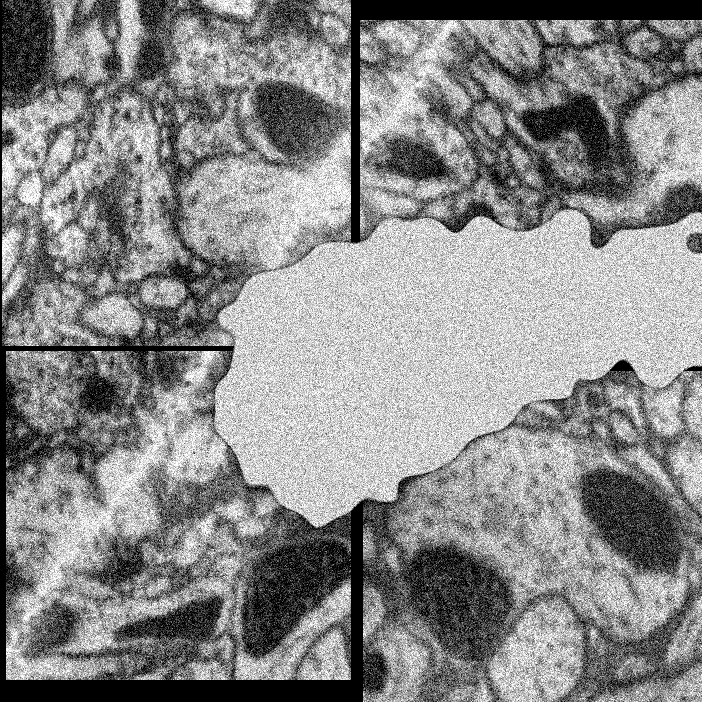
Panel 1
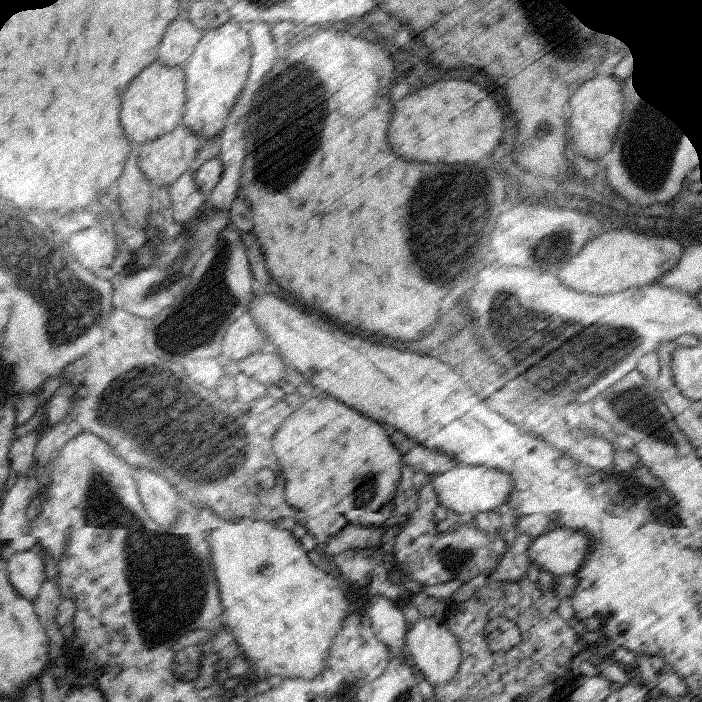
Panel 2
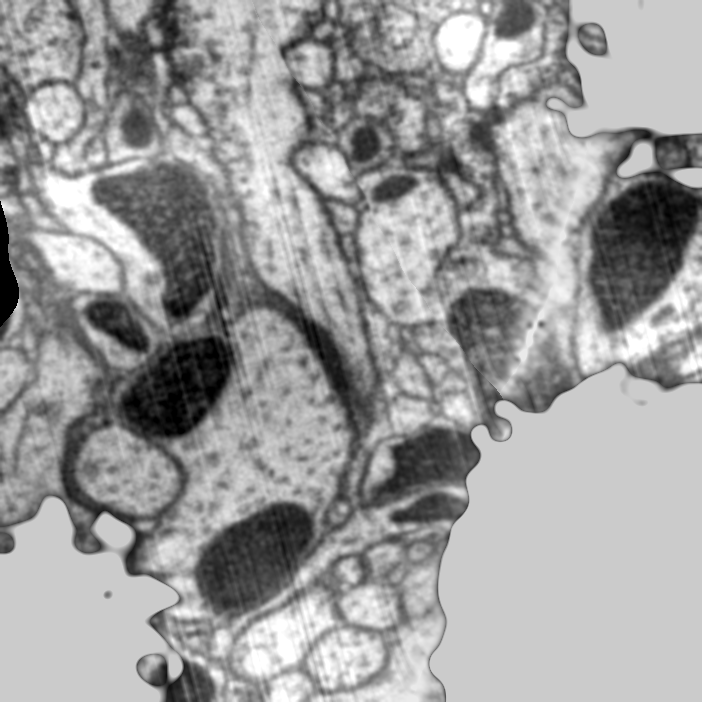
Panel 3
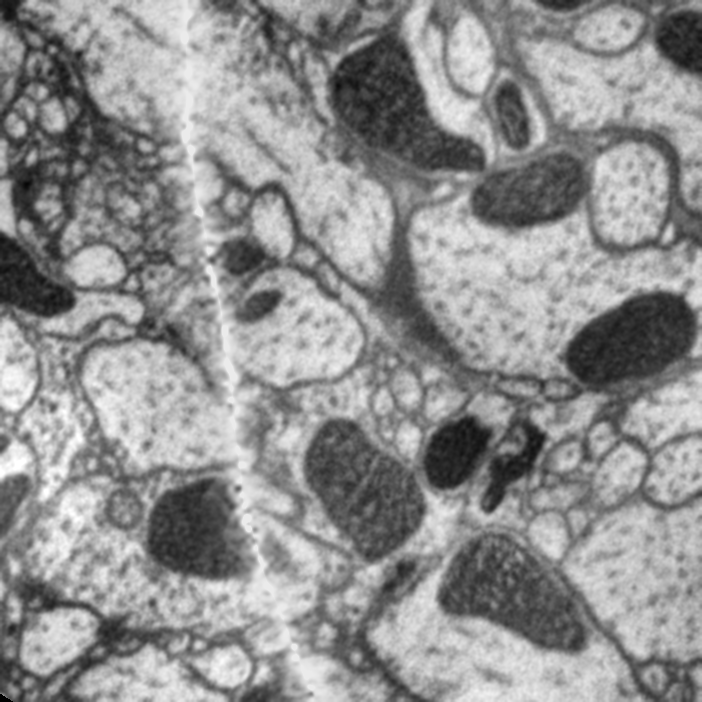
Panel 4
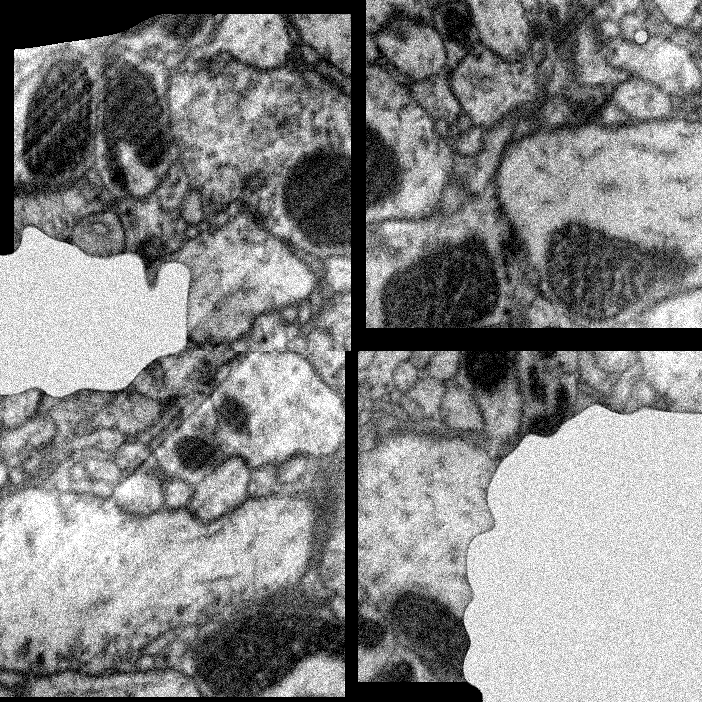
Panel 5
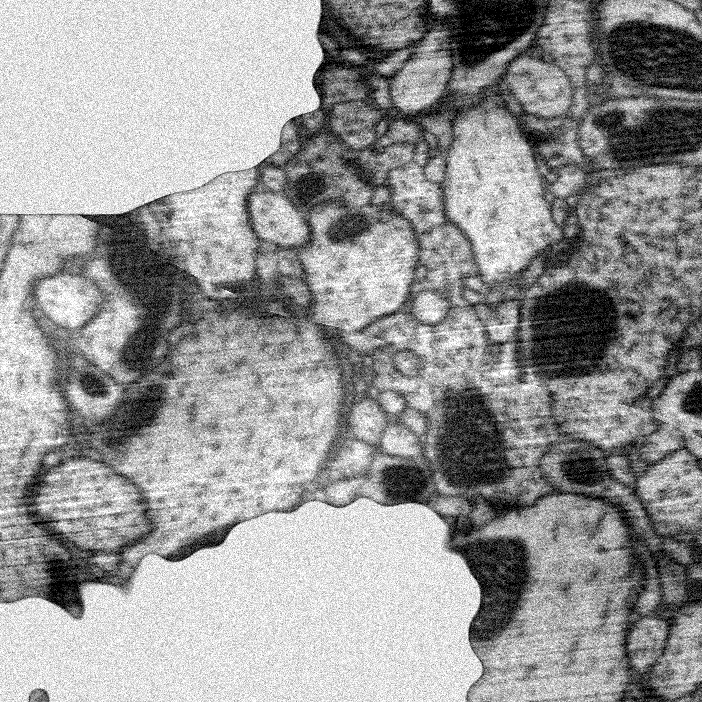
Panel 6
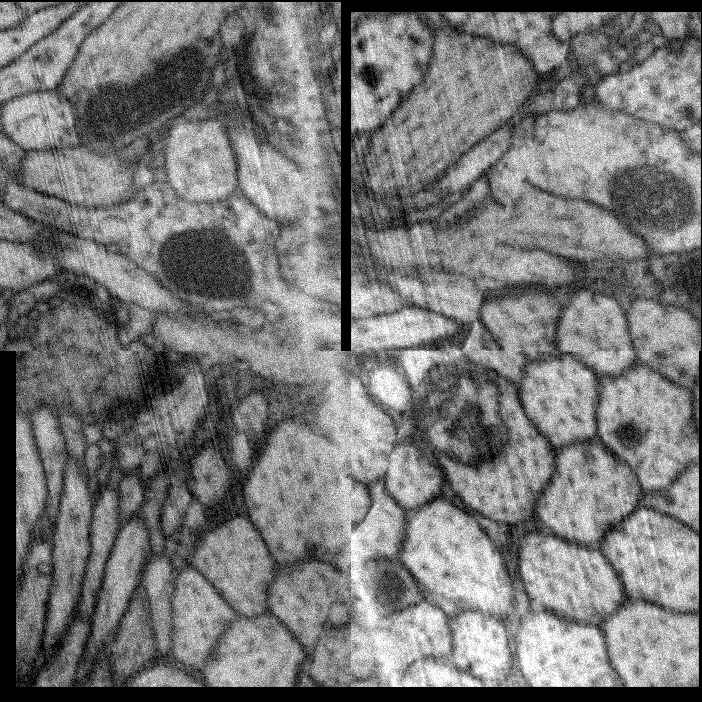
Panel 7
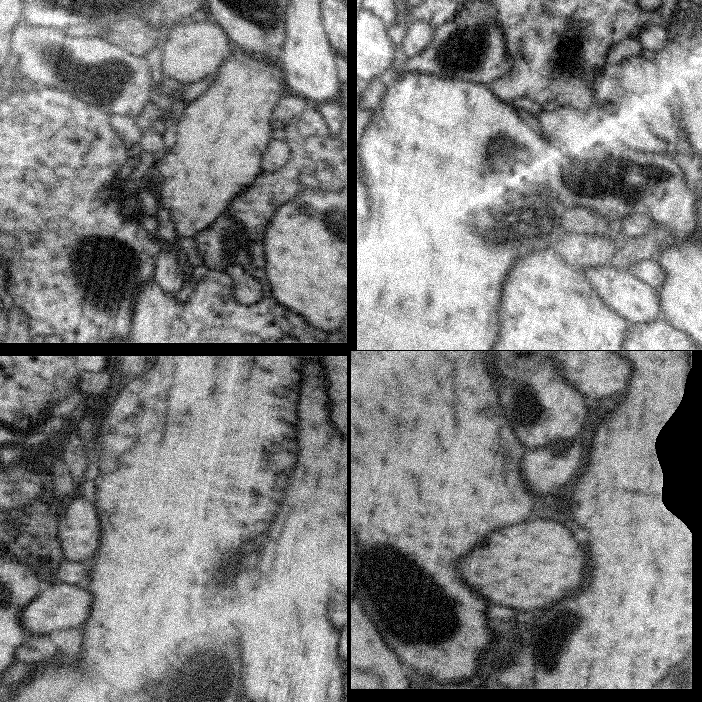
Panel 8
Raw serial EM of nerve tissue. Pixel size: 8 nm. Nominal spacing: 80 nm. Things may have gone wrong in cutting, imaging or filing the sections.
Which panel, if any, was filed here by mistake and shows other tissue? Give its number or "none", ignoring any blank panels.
7

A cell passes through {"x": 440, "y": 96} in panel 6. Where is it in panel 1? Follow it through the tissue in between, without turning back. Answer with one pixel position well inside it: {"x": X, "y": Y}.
{"x": 113, "y": 315}

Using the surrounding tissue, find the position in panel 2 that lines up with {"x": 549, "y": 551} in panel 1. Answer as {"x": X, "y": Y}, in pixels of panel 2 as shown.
{"x": 360, "y": 169}

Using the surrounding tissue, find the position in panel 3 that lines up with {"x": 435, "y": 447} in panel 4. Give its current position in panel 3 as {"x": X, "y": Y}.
{"x": 450, "y": 432}

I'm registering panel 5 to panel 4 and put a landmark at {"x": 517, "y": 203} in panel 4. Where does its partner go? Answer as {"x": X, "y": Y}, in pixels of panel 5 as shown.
{"x": 428, "y": 618}

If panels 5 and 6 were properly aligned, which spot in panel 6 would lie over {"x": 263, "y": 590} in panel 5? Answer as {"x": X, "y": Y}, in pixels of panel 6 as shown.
{"x": 168, "y": 249}

